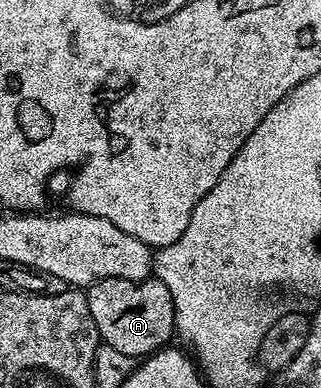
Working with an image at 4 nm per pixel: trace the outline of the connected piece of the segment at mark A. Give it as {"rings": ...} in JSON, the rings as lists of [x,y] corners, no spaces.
{"rings":[[[100,279],[85,290],[92,323],[96,323],[101,344],[135,359],[145,359],[159,349],[165,349],[175,340],[174,304],[168,287],[157,279]]]}

